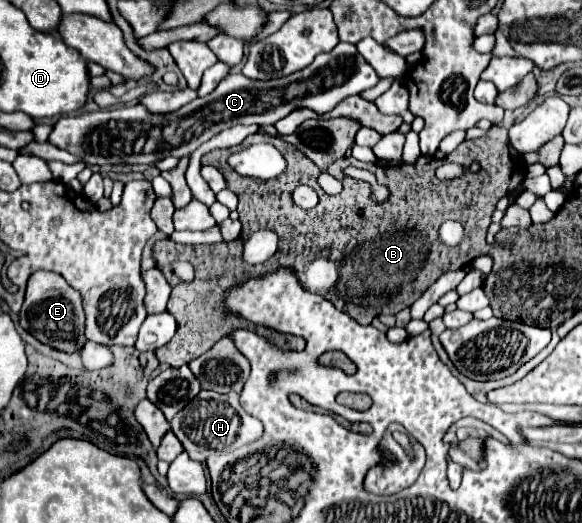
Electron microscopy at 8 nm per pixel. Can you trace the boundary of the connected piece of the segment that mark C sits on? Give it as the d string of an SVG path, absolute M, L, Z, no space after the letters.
M340 42L332 52L318 54L310 66L284 78L250 80L244 74L230 72L212 94L196 98L170 114L152 114L146 106L136 104L130 108L112 108L76 116L62 116L56 122L48 142L82 156L90 166L120 162L148 164L150 154L156 154L158 158L182 158L192 154L200 144L208 142L222 130L232 128L236 124L276 124L280 118L288 116L292 110L298 108L308 108L316 114L326 114L336 108L336 104L344 98L372 88L374 84L378 84L378 80L380 78L376 78L376 72L360 56L356 46Z

